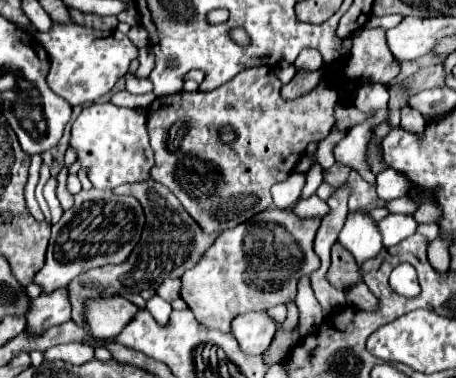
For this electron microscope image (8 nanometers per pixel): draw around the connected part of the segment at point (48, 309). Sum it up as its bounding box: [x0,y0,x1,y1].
[26,289,70,335]

